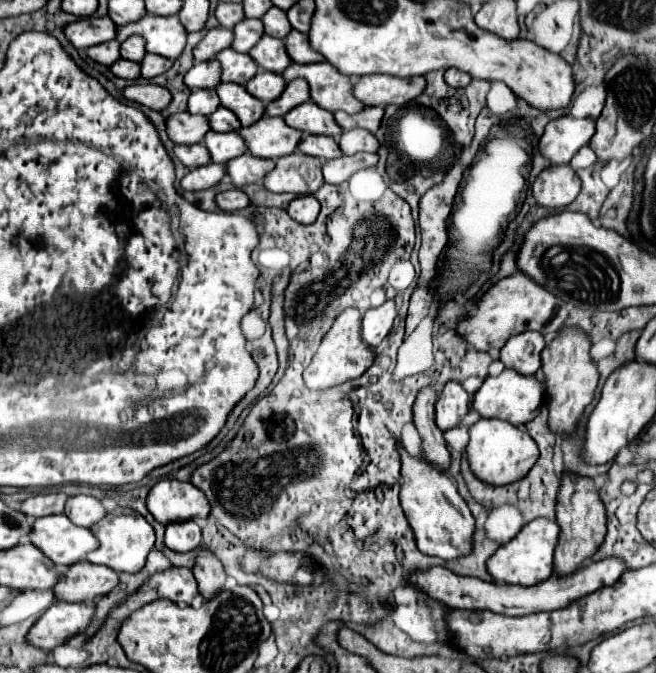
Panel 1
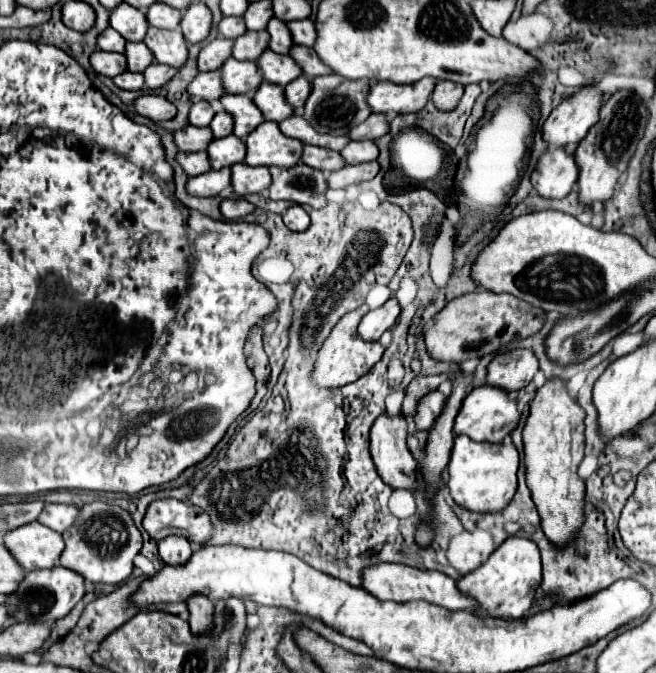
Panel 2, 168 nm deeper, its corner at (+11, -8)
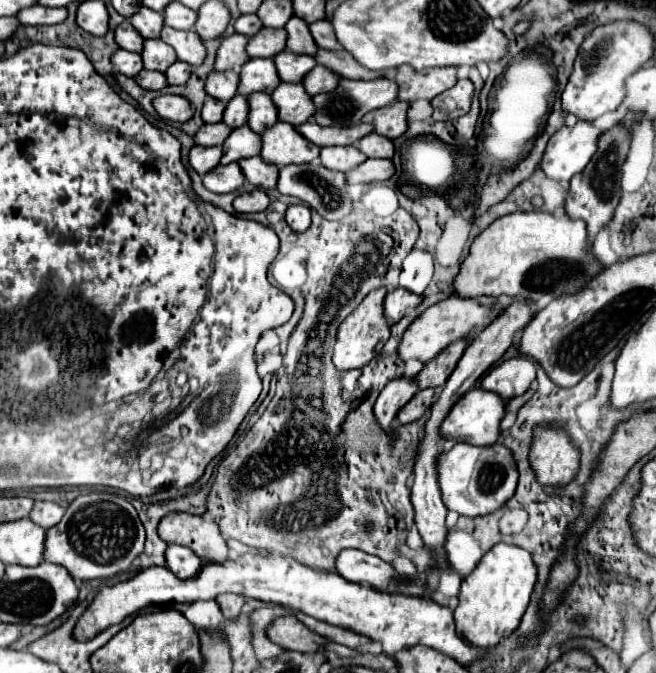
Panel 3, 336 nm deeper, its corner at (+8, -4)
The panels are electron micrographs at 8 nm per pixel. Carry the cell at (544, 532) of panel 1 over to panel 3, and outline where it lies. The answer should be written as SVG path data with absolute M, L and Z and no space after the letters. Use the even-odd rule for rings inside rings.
M495 544L479 566L461 582L459 606L455 608L457 632L479 648L497 646L507 634L515 632L533 594L537 582L537 566L531 552L515 544Z

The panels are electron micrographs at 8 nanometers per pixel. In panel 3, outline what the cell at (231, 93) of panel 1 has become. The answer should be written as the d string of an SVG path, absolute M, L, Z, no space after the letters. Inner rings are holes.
M255 92L247 96L249 102L249 118L247 118L247 126L261 134L263 130L267 130L269 126L273 126L279 118L277 118L277 110L275 104L271 102L267 92Z

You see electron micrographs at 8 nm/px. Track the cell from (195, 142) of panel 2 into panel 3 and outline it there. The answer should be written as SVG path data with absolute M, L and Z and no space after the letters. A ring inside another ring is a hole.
M219 122L219 124L203 124L195 132L193 140L199 146L217 146L217 144L221 144L229 136L229 132L231 132L231 128L225 126L223 122Z

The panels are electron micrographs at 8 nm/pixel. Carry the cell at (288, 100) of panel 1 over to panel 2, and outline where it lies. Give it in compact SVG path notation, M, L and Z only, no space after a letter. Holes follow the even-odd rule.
M300 76L300 78L296 78L292 84L286 86L286 100L288 100L298 112L302 112L304 102L306 102L310 90L312 90L312 82L310 82L310 78Z

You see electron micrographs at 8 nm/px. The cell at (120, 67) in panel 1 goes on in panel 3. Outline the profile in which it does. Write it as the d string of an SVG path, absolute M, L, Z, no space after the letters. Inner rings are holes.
M141 70L137 76L133 76L133 80L145 88L145 90L161 90L167 86L165 74L163 72L149 72L149 70Z

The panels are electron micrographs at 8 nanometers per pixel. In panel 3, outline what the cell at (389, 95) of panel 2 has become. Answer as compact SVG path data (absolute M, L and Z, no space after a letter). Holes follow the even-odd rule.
M399 66L395 82L399 86L397 100L415 102L419 98L433 100L437 94L449 90L457 82L457 68L435 68L427 72L415 72L411 66Z

